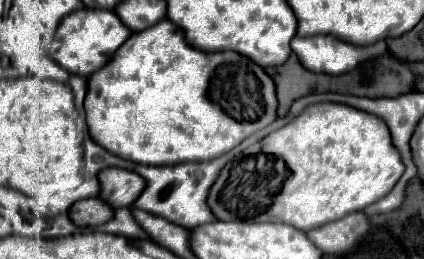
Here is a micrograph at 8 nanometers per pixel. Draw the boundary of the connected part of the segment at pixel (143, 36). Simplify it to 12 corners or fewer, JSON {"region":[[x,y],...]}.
{"region":[[161,20],[85,96],[137,164],[213,160],[277,118],[273,80]]}

